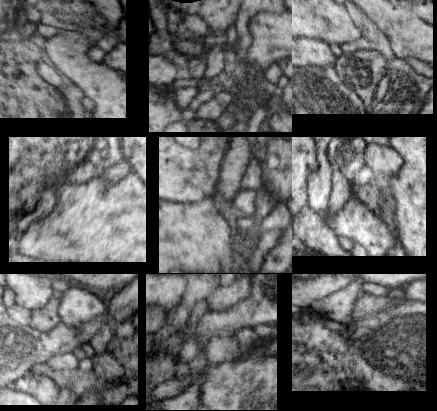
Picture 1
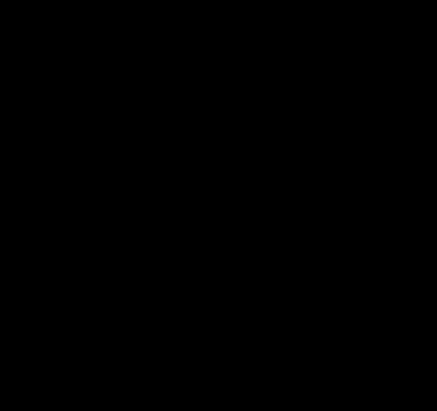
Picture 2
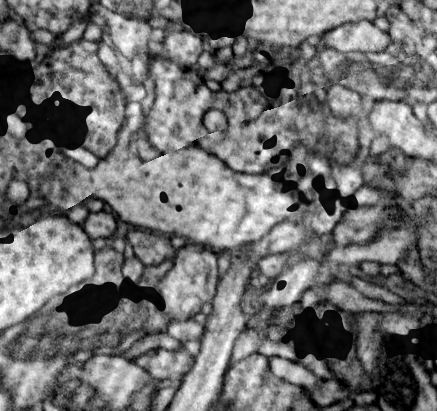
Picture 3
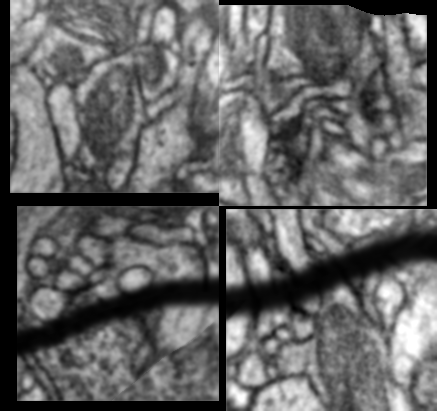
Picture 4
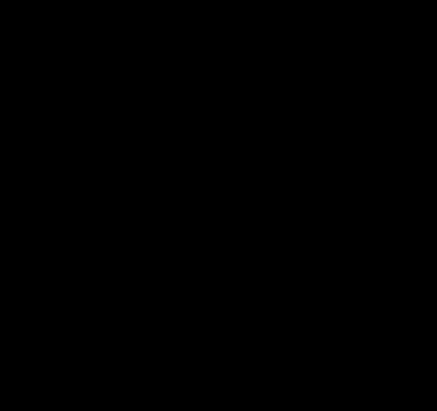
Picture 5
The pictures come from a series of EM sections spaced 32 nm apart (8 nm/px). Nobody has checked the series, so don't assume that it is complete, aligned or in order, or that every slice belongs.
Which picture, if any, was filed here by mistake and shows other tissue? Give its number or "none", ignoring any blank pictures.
none

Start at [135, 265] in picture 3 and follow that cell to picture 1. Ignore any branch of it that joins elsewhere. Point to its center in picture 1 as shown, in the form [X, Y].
[21, 315]

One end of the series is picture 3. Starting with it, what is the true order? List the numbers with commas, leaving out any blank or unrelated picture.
3, 4, 1

